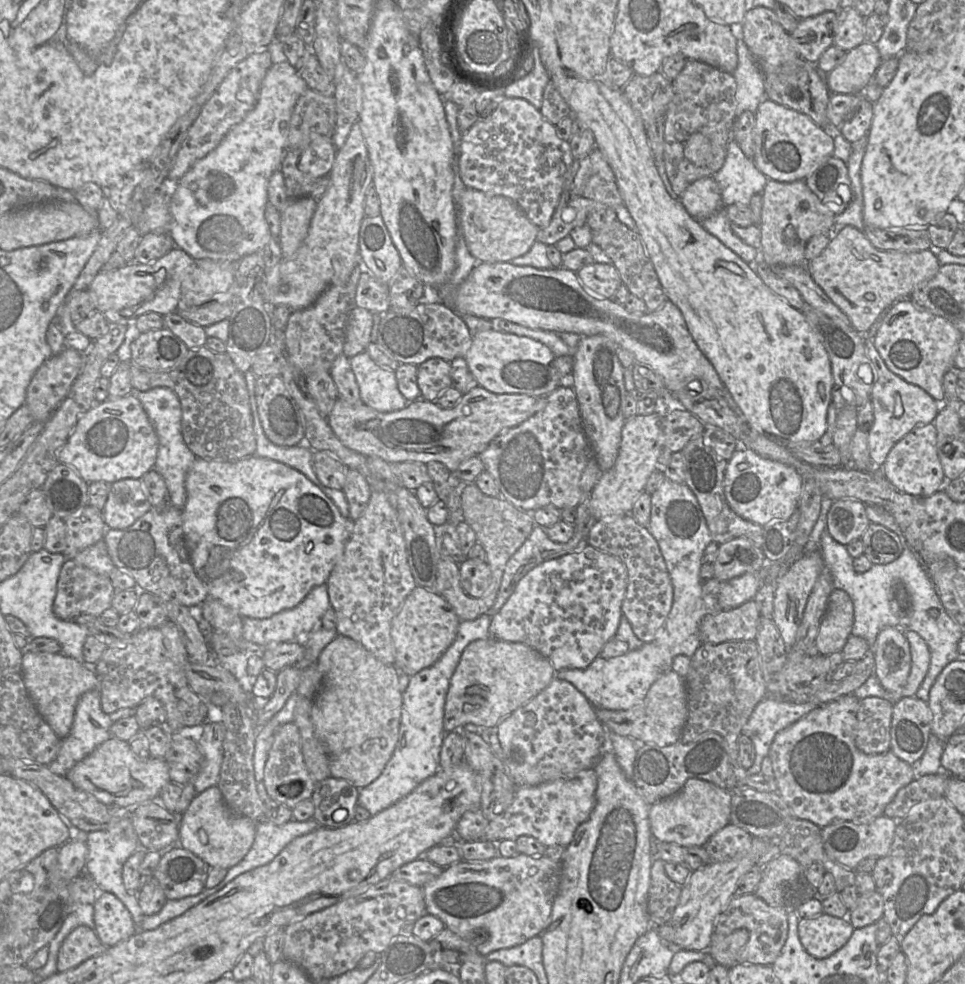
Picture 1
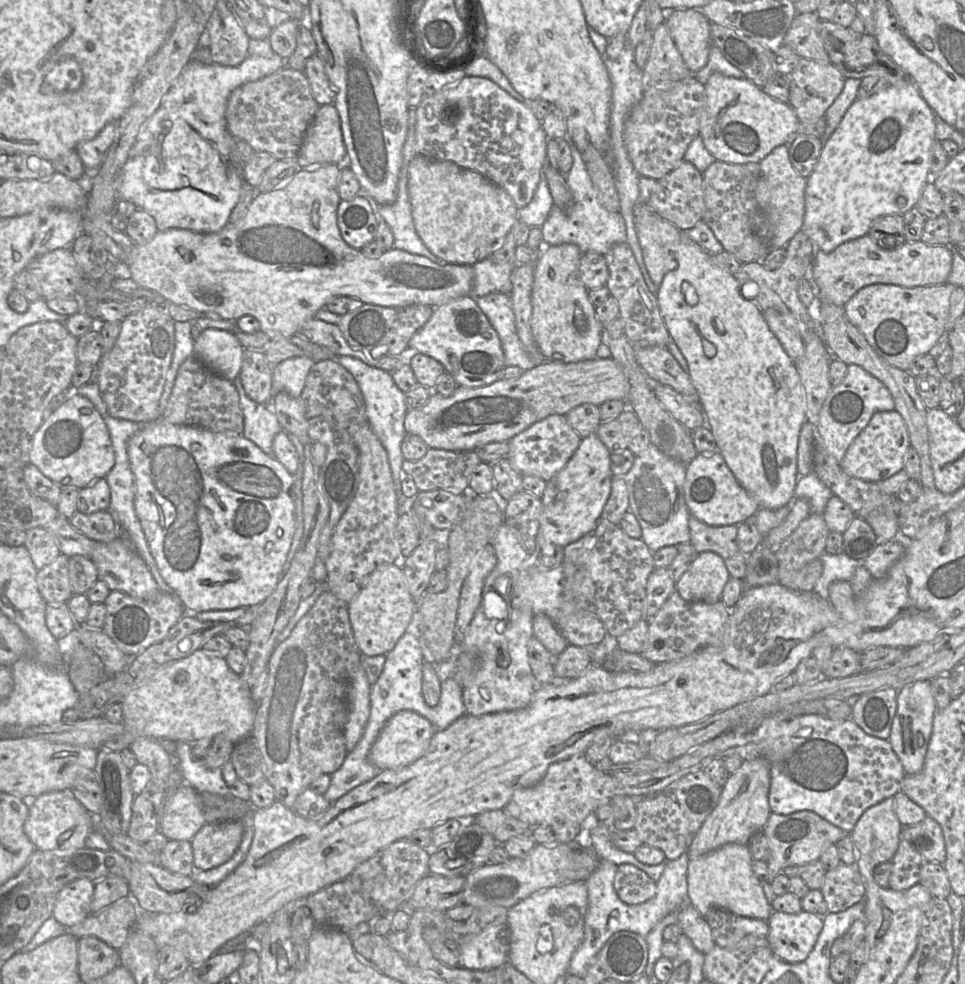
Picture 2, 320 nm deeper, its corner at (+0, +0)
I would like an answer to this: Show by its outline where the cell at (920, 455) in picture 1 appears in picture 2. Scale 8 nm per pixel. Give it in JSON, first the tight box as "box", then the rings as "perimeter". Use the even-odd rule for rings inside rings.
{"box":[840,410,910,482],"perimeter":[[[895,410],[879,411],[872,415],[867,426],[850,444],[840,466],[849,476],[877,482],[903,470],[910,447],[909,434],[901,415]]]}

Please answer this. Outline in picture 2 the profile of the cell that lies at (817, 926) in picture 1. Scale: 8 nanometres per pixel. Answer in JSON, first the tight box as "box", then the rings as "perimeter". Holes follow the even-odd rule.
{"box":[766,911,823,963],"perimeter":[[[772,911],[766,936],[772,954],[787,963],[803,962],[823,928],[823,917],[807,911],[789,914]]]}

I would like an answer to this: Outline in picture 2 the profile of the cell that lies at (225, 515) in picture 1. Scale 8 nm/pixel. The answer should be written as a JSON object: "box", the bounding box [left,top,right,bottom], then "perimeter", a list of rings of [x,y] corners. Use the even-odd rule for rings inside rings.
{"box":[127,419,295,613],"perimeter":[[[162,419],[146,423],[129,440],[127,454],[134,476],[134,508],[143,529],[150,552],[165,582],[173,589],[187,610],[199,613],[214,610],[230,610],[262,603],[276,588],[295,532],[294,502],[291,497],[293,474],[272,455],[264,453],[242,434],[215,432],[186,425],[174,425]]]}

